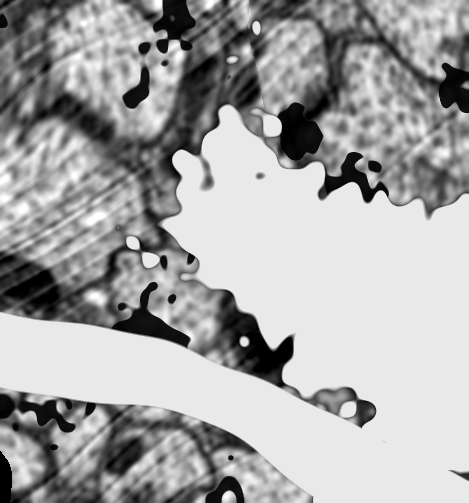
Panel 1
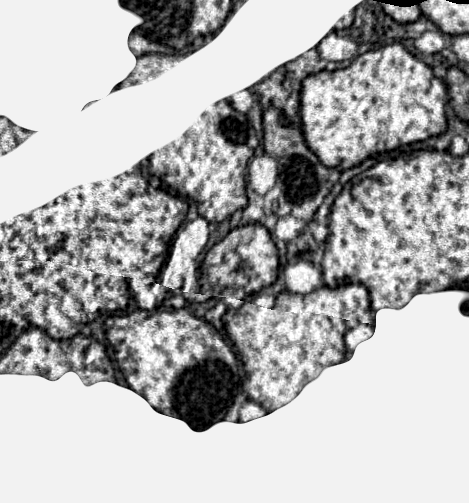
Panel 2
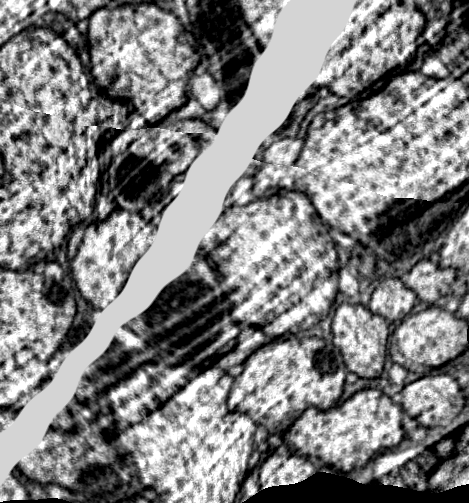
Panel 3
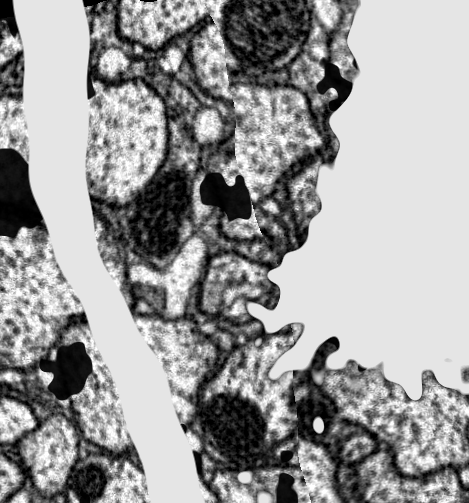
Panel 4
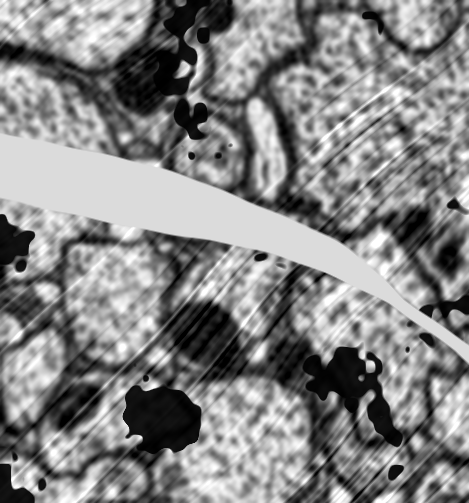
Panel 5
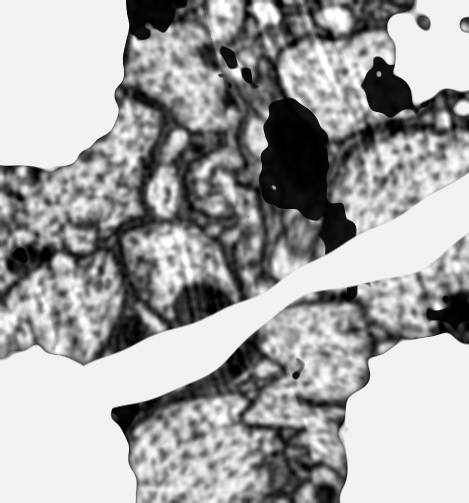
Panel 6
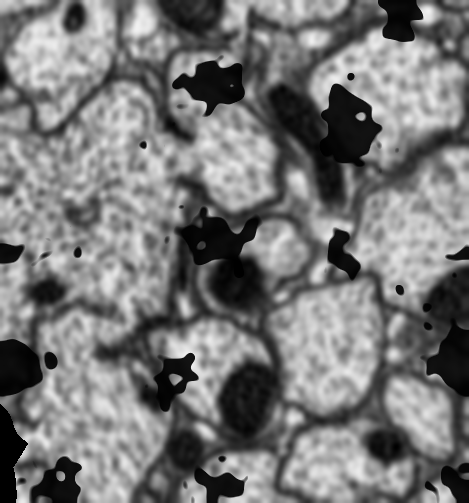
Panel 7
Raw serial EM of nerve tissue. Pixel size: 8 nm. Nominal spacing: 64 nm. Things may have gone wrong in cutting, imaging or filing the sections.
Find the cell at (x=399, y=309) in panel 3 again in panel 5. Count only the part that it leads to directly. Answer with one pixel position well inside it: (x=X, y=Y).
(x=0, y=330)

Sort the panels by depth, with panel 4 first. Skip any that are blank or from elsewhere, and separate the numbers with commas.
4, 6, 5, 2, 1, 7, 3

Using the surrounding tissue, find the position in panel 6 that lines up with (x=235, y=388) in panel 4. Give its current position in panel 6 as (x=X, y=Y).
(x=209, y=278)

